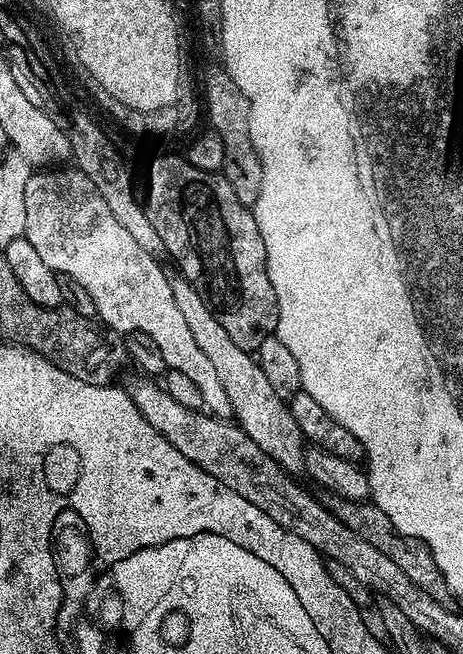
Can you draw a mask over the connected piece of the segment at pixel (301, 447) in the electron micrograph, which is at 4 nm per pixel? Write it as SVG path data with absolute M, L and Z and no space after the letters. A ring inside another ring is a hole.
M172 280L174 302L178 302L178 310L181 311L186 326L190 326L190 334L194 334L194 342L198 342L198 347L205 352L206 358L210 358L222 386L226 386L226 396L230 398L235 423L240 425L240 429L267 456L274 458L274 462L278 462L285 472L303 473L306 441L302 430L298 430L298 422L294 422L294 414L285 397L278 395L274 386L270 386L255 355L244 352L242 346L238 346L238 342L234 342L230 334L226 334L222 322L216 320L211 306L195 284L184 280Z

